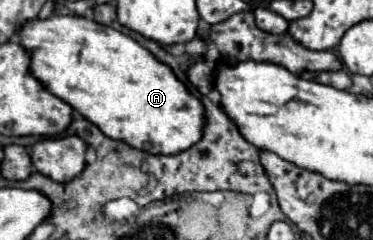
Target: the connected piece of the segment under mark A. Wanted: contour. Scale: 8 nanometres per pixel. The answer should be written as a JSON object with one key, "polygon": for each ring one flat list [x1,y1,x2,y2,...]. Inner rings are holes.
{"polygon":[[52,16,26,22,20,30,20,44,32,56,32,74,60,100,70,104,86,120,96,124,108,138,128,142,128,146,148,154,180,154,204,134,204,106,176,78,172,68,154,58,134,38,84,16]]}

